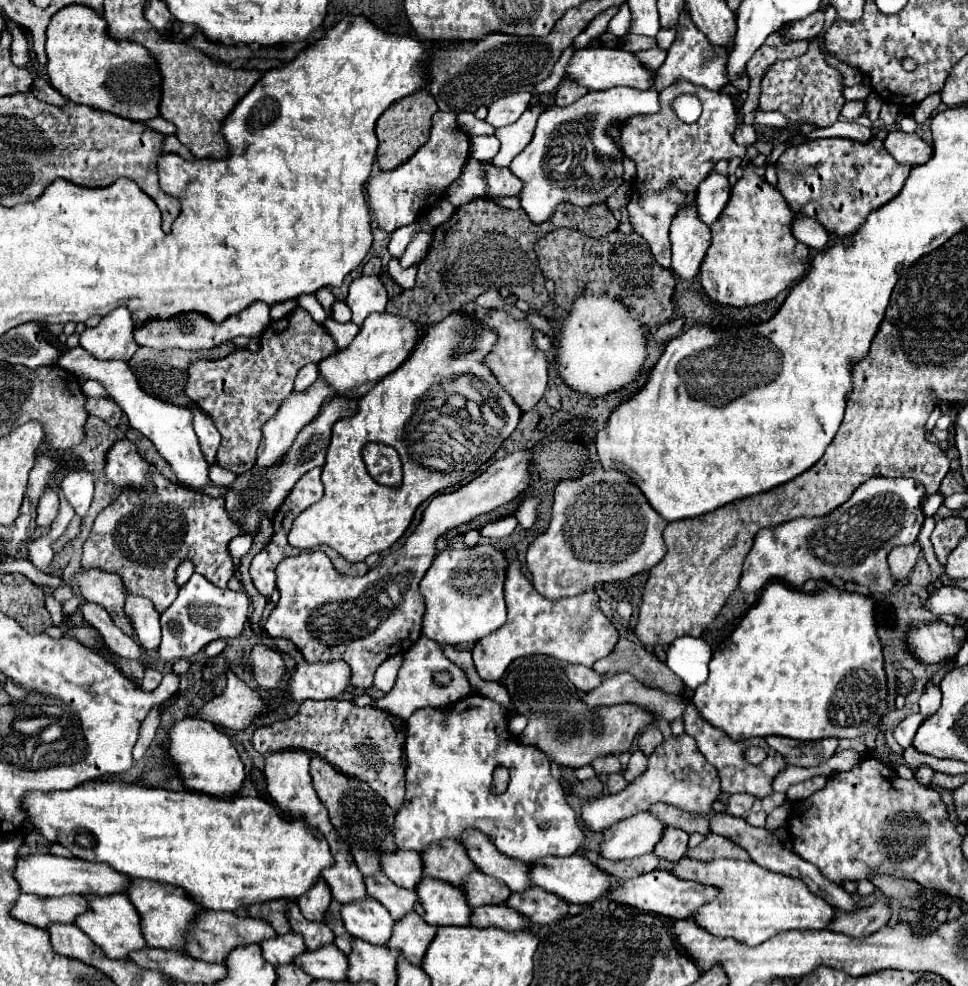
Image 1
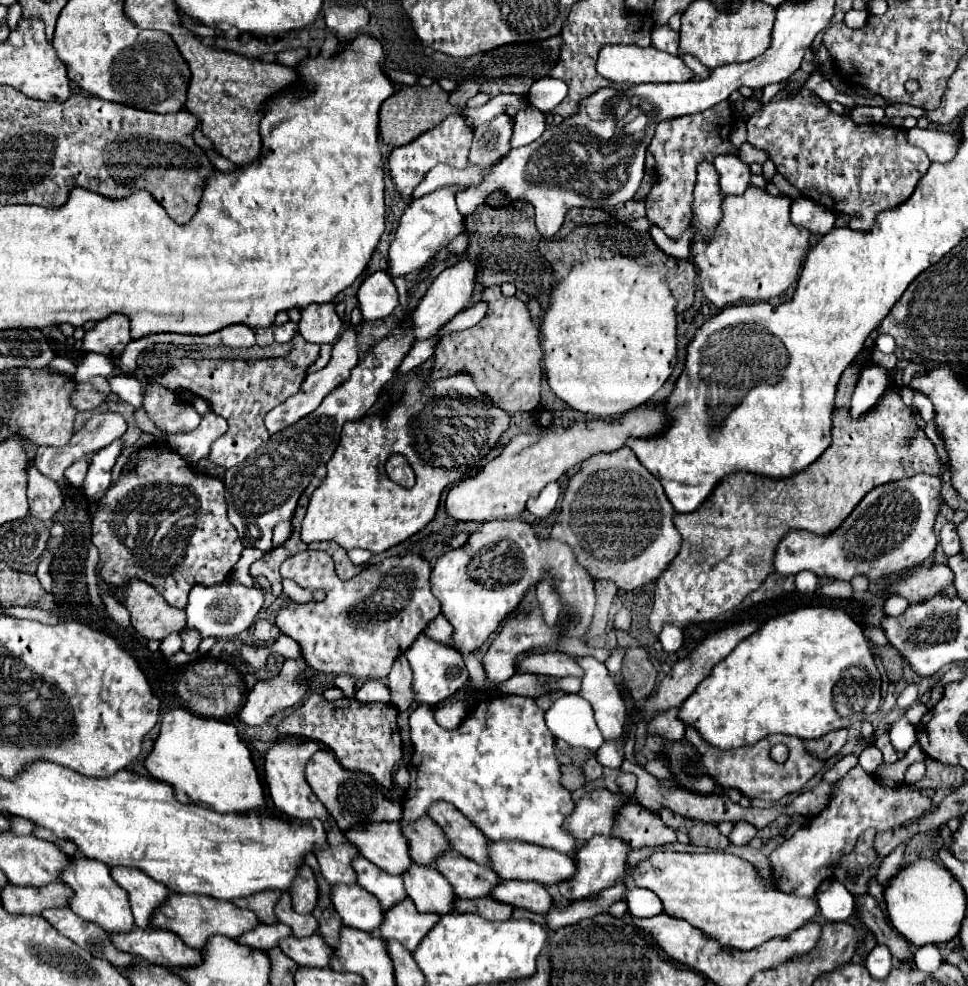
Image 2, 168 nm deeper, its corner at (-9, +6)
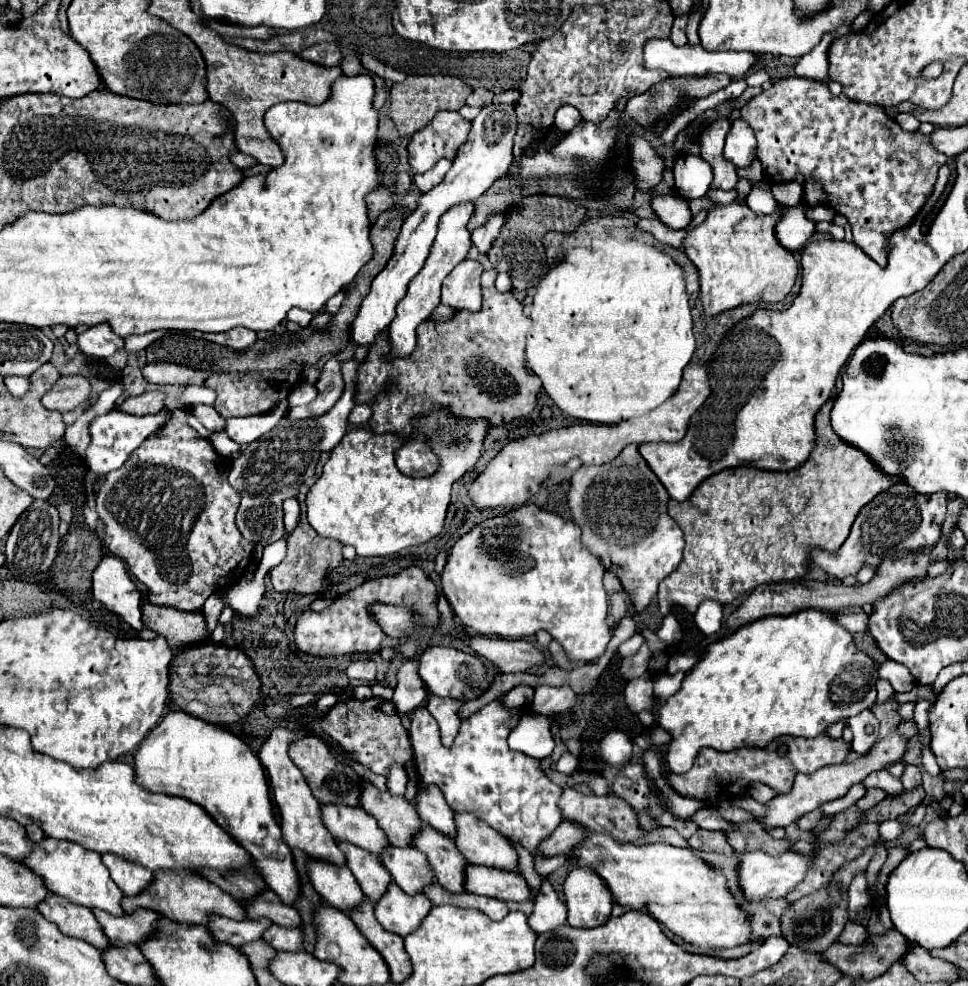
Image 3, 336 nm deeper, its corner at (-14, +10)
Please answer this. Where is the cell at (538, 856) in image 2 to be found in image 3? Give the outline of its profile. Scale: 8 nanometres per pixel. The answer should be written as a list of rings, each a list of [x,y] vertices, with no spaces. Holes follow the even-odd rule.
[[[456,813],[456,829],[456,845],[470,863],[520,873],[520,859],[512,841],[486,827],[484,821],[470,813]]]

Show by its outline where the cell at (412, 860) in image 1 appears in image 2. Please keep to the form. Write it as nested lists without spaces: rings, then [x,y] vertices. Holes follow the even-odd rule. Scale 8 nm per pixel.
[[[399,823],[355,825],[355,829],[347,829],[343,833],[361,857],[369,859],[391,875],[405,873],[413,863],[407,841],[399,831]]]

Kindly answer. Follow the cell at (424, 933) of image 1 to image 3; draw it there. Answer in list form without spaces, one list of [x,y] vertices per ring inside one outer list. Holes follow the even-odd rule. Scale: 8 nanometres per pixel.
[[[392,883],[390,889],[384,893],[384,897],[376,903],[374,915],[386,931],[406,937],[420,927],[420,923],[430,913],[430,909],[432,909],[432,903],[426,895],[410,897],[402,893],[398,885]]]

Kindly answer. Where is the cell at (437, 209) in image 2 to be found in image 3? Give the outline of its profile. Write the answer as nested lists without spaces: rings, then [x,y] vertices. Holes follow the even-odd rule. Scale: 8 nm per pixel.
[[[488,105],[482,109],[482,113],[472,121],[472,131],[468,135],[468,141],[458,149],[456,159],[452,161],[452,169],[446,173],[444,181],[436,185],[432,191],[420,197],[418,207],[404,219],[404,225],[398,233],[398,239],[394,243],[394,255],[388,261],[388,265],[382,269],[382,273],[372,281],[372,289],[366,295],[366,299],[360,305],[360,311],[356,319],[350,325],[350,335],[348,335],[348,345],[346,349],[338,351],[332,359],[326,361],[322,369],[322,377],[316,383],[318,395],[310,403],[312,415],[322,415],[326,409],[330,409],[332,401],[336,401],[342,395],[344,381],[342,381],[342,363],[354,359],[354,353],[358,347],[370,347],[376,337],[388,329],[392,319],[396,317],[396,305],[398,301],[406,295],[410,279],[422,269],[430,245],[436,237],[438,221],[440,217],[454,205],[462,201],[474,201],[474,195],[482,195],[498,177],[506,175],[508,167],[514,161],[512,147],[514,147],[514,135],[518,129],[518,119],[516,119],[516,109],[514,105]]]

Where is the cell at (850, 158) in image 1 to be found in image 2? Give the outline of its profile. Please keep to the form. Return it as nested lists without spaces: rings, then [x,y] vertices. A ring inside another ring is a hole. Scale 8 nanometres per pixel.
[[[799,89],[795,95],[761,105],[747,119],[747,143],[765,151],[777,171],[795,185],[805,199],[811,199],[833,213],[849,215],[849,227],[855,231],[869,231],[881,211],[905,203],[931,165],[927,153],[909,145],[901,129],[887,127],[883,123],[859,125],[849,115],[831,111],[827,103],[809,89]]]

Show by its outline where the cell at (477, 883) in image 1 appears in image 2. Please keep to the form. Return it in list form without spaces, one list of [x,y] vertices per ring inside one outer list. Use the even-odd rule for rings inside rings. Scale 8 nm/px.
[[[457,851],[437,857],[437,871],[451,883],[453,893],[461,899],[487,897],[489,891],[501,883],[501,879],[485,865],[477,865],[467,857],[461,857]]]

